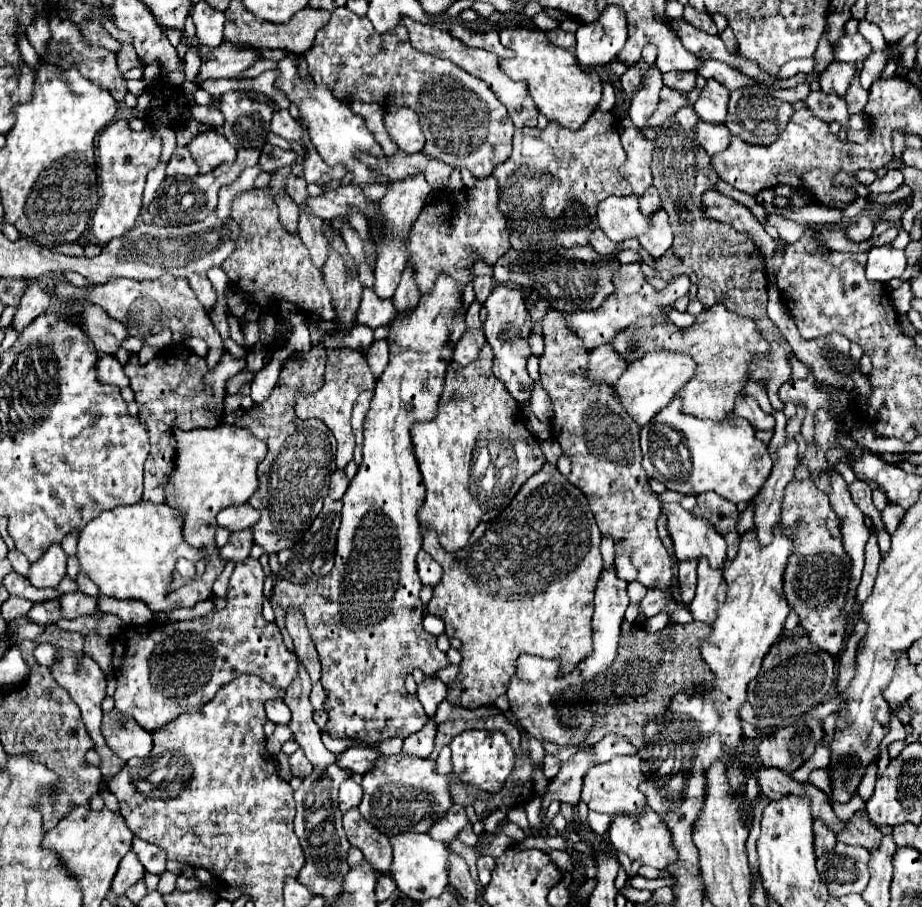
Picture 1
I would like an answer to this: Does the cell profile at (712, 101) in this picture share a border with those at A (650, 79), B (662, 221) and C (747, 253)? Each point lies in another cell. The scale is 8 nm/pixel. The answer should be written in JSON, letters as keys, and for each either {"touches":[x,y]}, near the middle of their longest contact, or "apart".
{"A":"apart","B":"apart","C":{"touches":[696,113]}}

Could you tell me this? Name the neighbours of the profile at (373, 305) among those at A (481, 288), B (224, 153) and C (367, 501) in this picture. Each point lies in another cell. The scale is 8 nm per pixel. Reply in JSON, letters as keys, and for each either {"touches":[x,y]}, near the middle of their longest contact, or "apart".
{"A":"apart","B":"apart","C":{"touches":[393,318]}}

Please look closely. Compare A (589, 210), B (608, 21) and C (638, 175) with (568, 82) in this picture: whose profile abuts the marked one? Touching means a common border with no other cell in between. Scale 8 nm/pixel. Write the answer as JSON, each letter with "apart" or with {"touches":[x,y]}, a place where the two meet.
{"A":{"touches":[571,128]},"B":{"touches":[579,64]},"C":"apart"}

